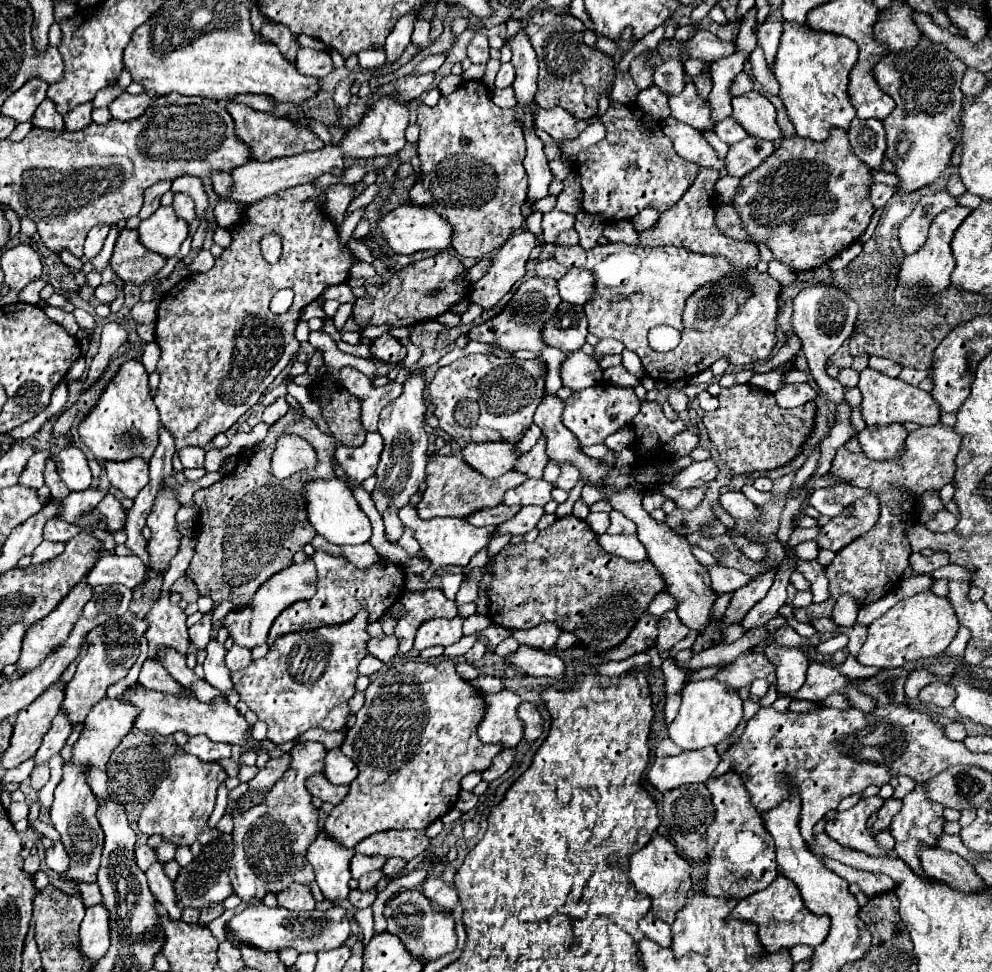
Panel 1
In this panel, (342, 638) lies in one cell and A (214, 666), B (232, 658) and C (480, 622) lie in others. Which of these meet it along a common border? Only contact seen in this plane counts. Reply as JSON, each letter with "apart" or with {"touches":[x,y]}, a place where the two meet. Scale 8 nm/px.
{"A":{"touches":[231,680]},"B":{"touches":[244,667]},"C":"apart"}

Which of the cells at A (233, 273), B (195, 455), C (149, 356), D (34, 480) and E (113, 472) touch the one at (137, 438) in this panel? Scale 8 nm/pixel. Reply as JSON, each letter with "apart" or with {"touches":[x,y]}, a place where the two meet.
{"A":{"touches":[157,408]},"B":"apart","C":{"touches":[143,367]},"D":"apart","E":{"touches":[128,459]}}

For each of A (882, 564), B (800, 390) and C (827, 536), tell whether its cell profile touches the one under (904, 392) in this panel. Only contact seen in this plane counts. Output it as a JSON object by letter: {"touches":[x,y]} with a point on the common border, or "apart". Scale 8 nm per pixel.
{"A":{"touches":[930,425]},"B":"apart","C":"apart"}

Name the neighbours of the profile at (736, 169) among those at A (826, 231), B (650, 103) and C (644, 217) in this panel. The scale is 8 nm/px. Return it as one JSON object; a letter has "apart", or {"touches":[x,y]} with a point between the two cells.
{"A":{"touches":[759,164]},"B":"apart","C":"apart"}

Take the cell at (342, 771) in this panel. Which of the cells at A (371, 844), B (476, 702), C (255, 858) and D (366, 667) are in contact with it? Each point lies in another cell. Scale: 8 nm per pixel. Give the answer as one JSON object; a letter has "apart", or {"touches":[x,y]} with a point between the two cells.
{"A":"apart","B":{"touches":[351,761]},"C":{"touches":[323,761]},"D":"apart"}

